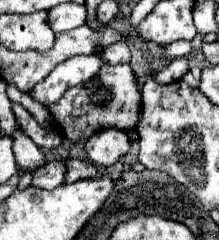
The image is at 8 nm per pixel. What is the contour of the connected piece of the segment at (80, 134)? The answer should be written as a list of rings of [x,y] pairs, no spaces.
[[[105,65],[99,73],[99,85],[101,87],[109,87],[111,95],[107,97],[107,105],[91,105],[91,93],[95,89],[85,89],[83,85],[71,87],[55,105],[49,107],[51,115],[55,117],[55,121],[61,127],[61,133],[69,139],[69,141],[83,141],[87,137],[91,137],[99,127],[103,125],[115,125],[117,129],[131,129],[137,125],[139,119],[139,111],[141,111],[141,95],[137,91],[137,81],[135,75],[131,71],[129,65]]]

